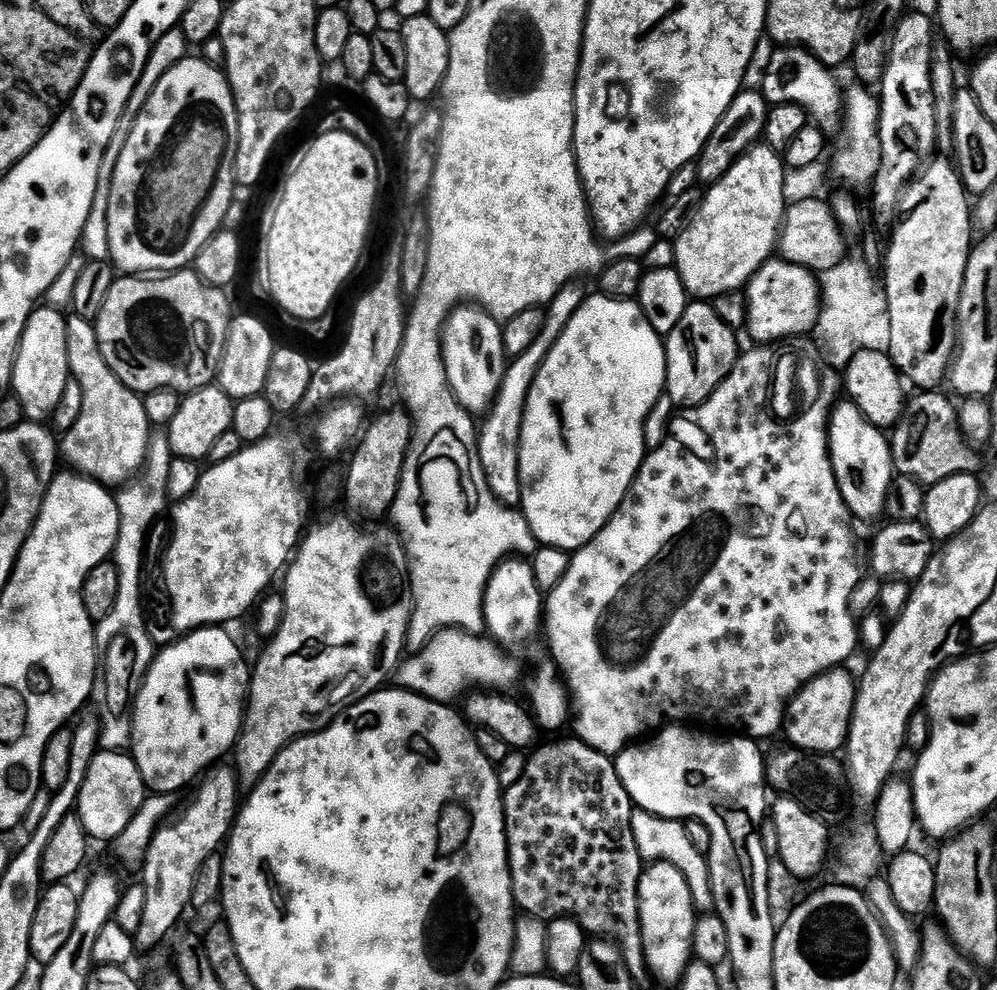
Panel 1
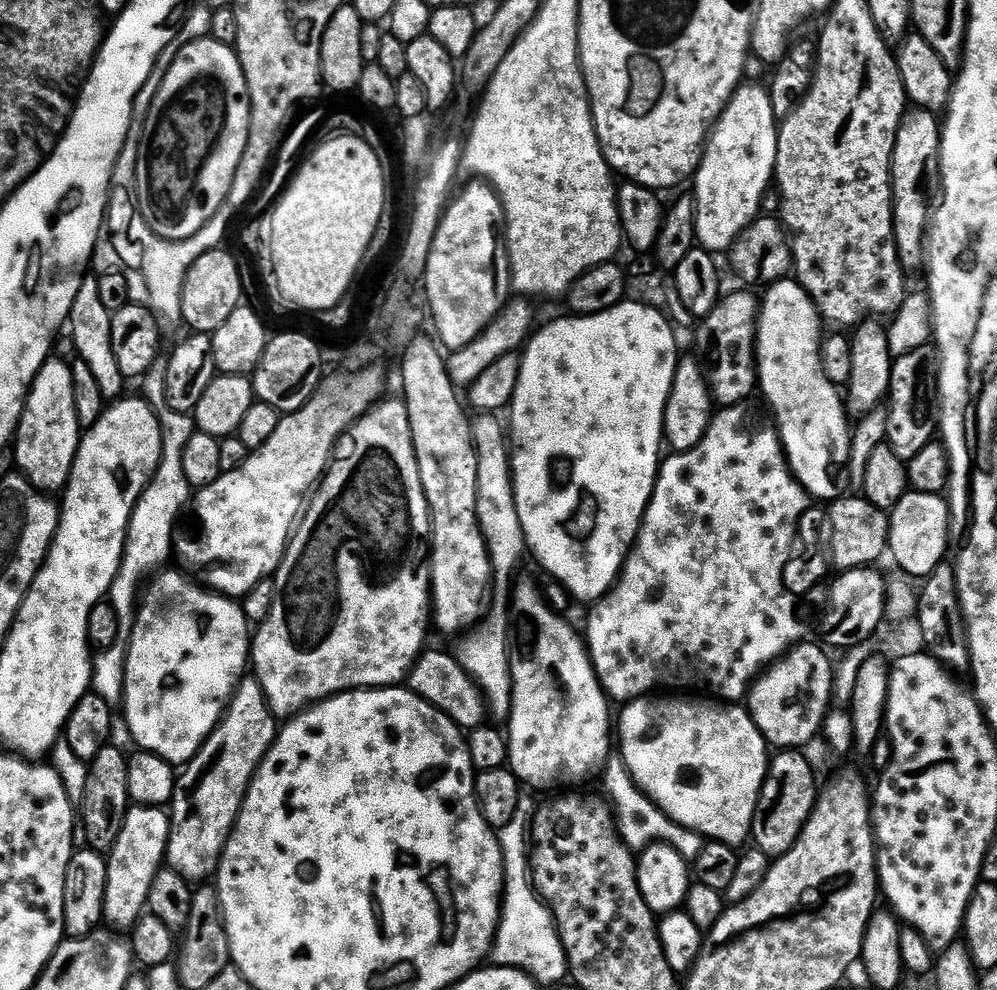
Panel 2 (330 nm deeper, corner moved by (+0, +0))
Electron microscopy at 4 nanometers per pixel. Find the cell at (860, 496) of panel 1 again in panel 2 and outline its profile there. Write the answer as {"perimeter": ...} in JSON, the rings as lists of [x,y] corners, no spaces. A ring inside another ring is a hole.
{"perimeter":[[[785,278],[782,280],[777,280],[775,284],[767,285],[765,292],[768,292],[768,293],[765,294],[764,300],[763,300],[763,296],[762,296],[762,303],[759,305],[759,308],[758,308],[758,323],[756,326],[756,363],[758,365],[758,388],[759,388],[759,391],[761,393],[764,391],[764,396],[766,399],[768,399],[769,406],[772,407],[773,413],[771,412],[771,415],[774,417],[774,423],[775,423],[775,425],[780,433],[780,442],[781,442],[781,444],[784,445],[784,454],[788,458],[788,467],[792,469],[792,474],[793,474],[793,476],[795,476],[796,481],[798,481],[799,484],[801,484],[802,487],[808,492],[809,497],[811,497],[811,499],[813,501],[824,502],[824,501],[820,501],[820,500],[826,500],[825,502],[833,502],[833,501],[839,500],[839,498],[843,497],[845,495],[845,492],[846,492],[846,473],[848,470],[848,460],[851,458],[851,442],[852,442],[853,429],[850,427],[850,423],[848,424],[847,414],[844,413],[844,408],[846,409],[845,401],[842,399],[842,396],[841,396],[842,401],[840,401],[840,396],[838,393],[836,393],[836,392],[839,392],[837,385],[832,384],[830,382],[830,378],[826,378],[826,374],[822,370],[822,358],[820,357],[820,346],[822,343],[822,331],[820,332],[820,324],[822,325],[821,314],[820,314],[819,310],[817,310],[817,308],[816,308],[816,303],[813,302],[811,300],[811,298],[809,298],[809,296],[806,294],[806,290],[804,289],[804,287],[802,287],[799,280],[797,280],[795,278]]]}

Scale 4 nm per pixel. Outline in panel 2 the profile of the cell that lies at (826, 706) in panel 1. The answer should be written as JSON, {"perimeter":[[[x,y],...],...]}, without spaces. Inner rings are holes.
{"perimeter":[[[801,642],[795,648],[784,653],[751,685],[746,697],[746,707],[758,730],[776,750],[800,750],[812,739],[821,735],[824,727],[824,715],[827,714],[834,700],[834,666],[826,658],[823,647],[819,643]]]}

